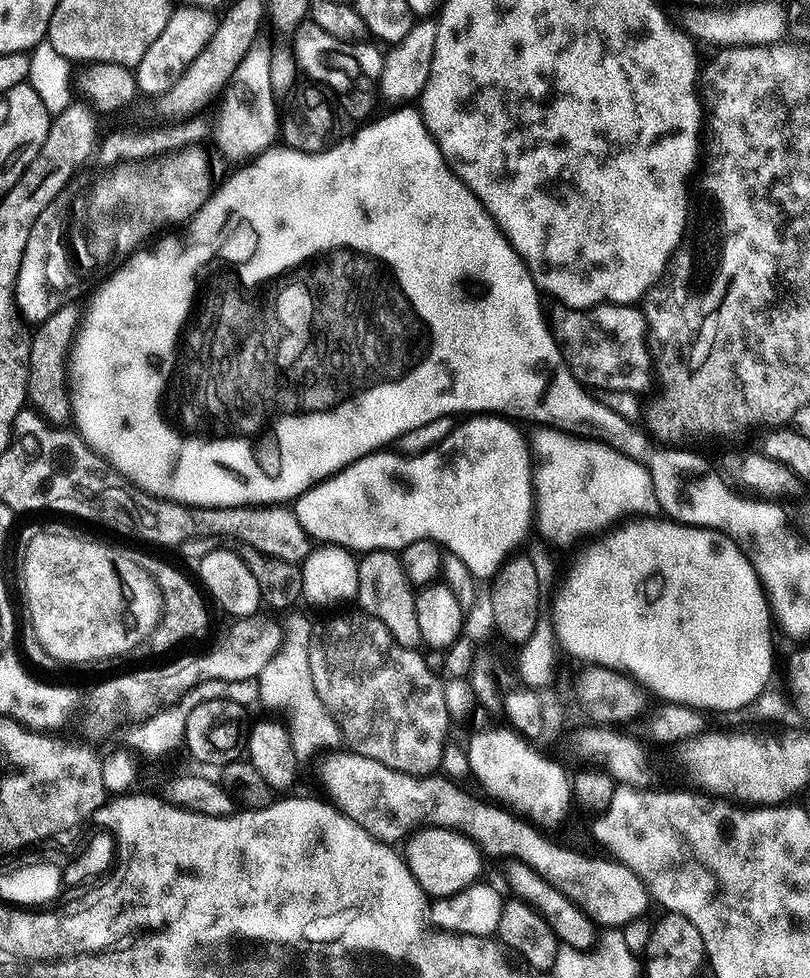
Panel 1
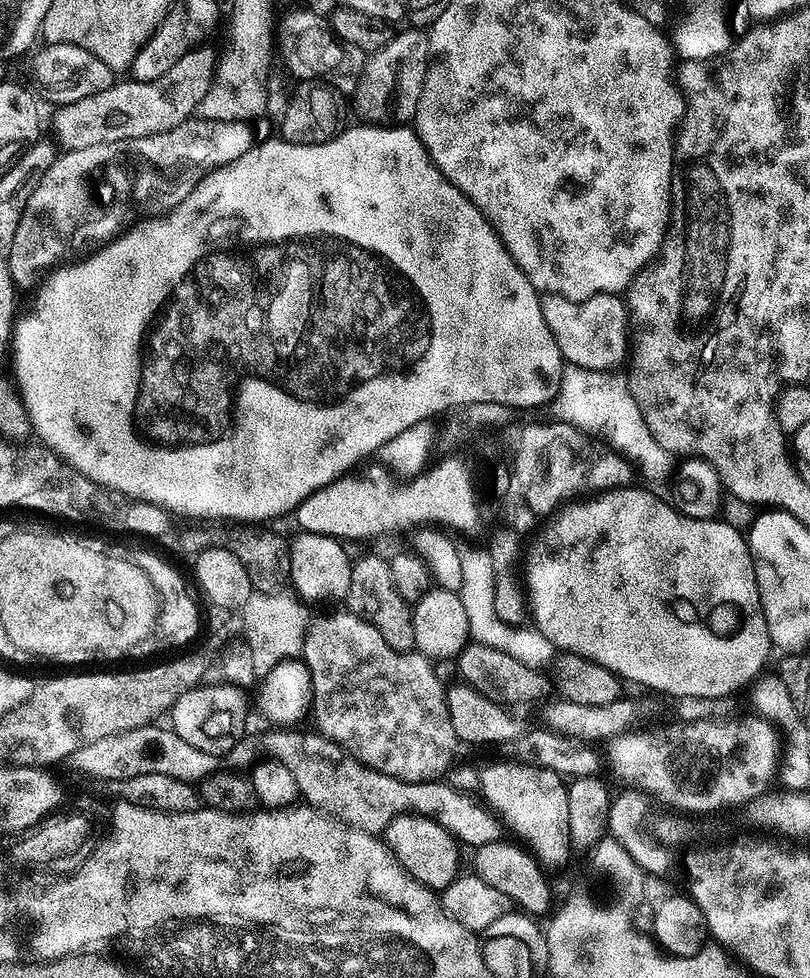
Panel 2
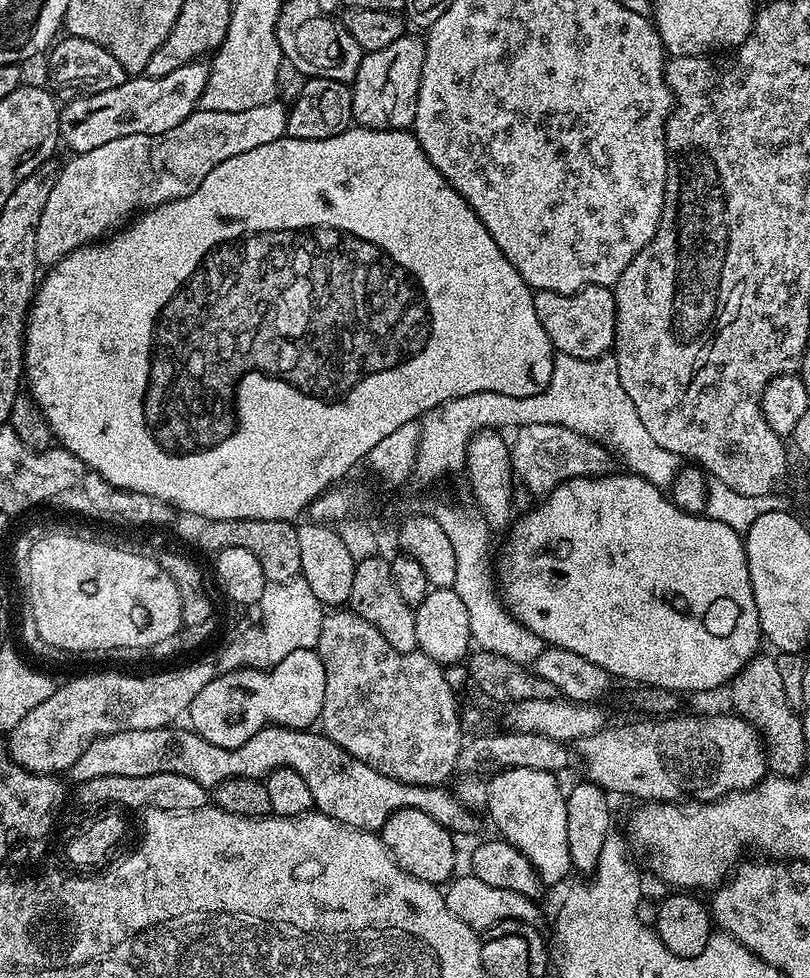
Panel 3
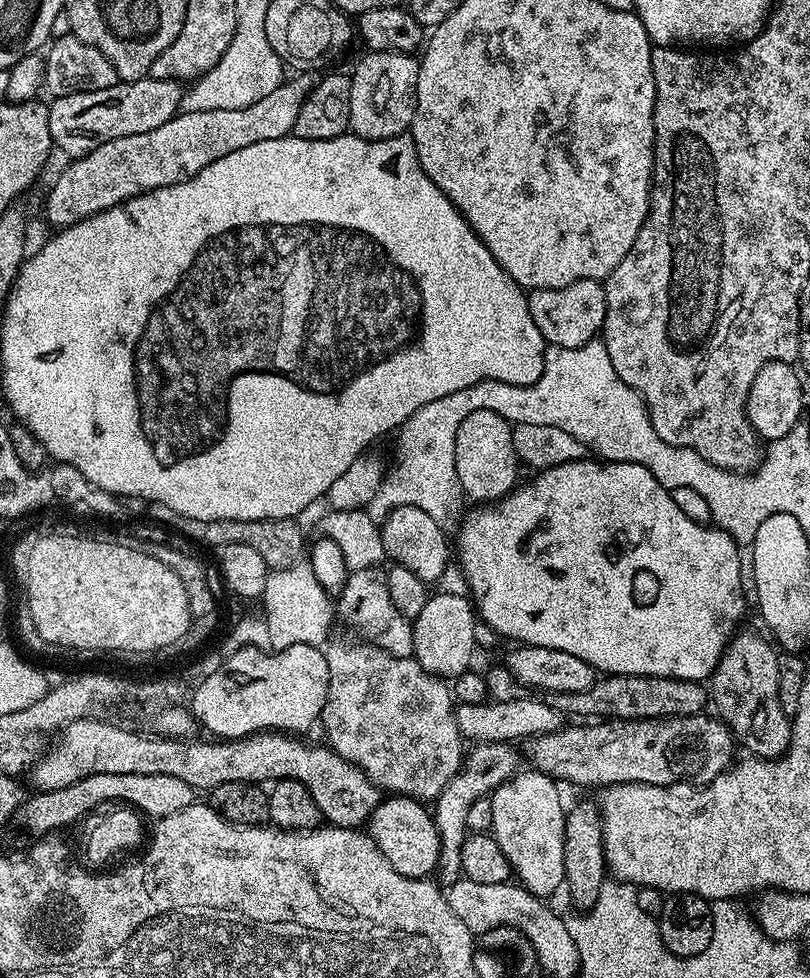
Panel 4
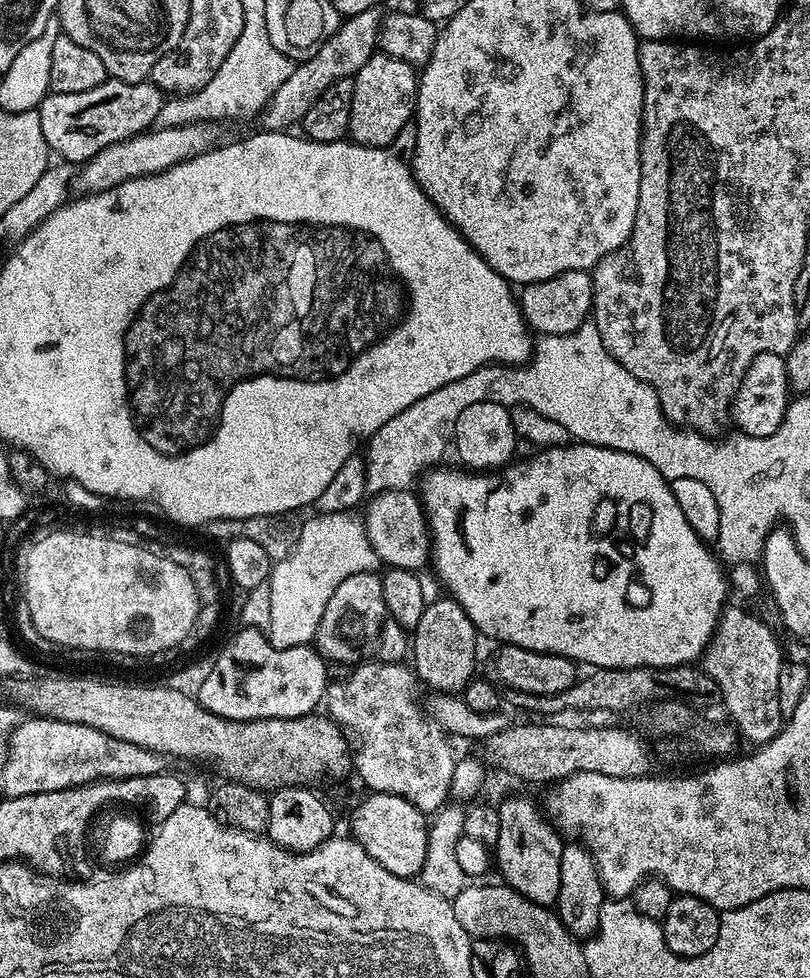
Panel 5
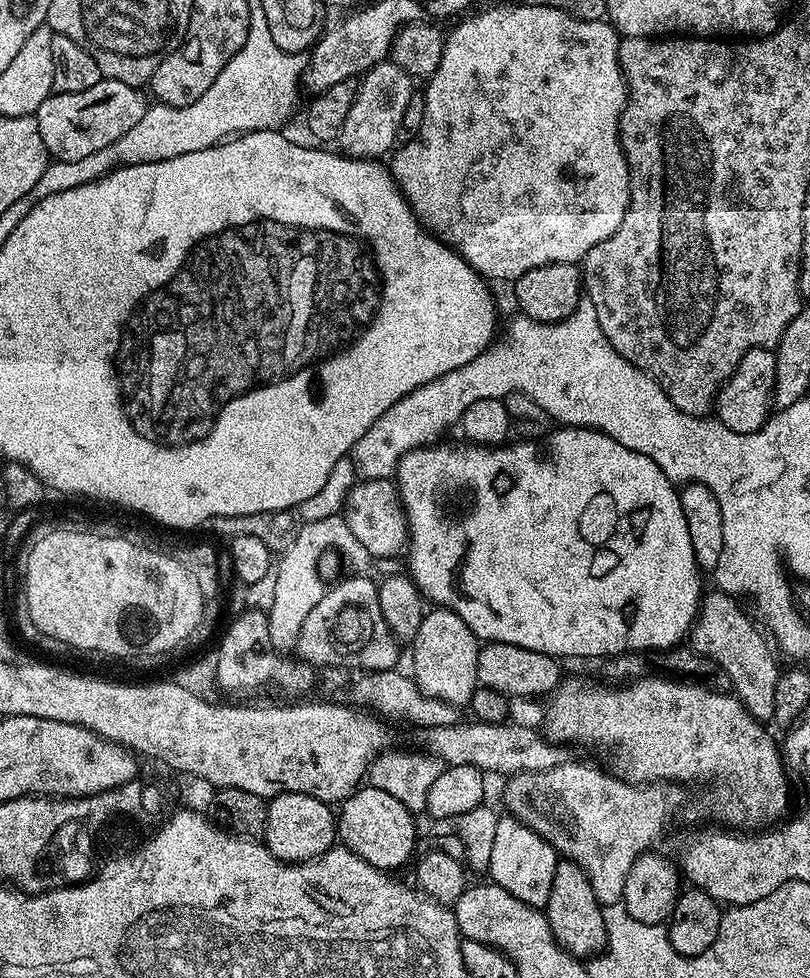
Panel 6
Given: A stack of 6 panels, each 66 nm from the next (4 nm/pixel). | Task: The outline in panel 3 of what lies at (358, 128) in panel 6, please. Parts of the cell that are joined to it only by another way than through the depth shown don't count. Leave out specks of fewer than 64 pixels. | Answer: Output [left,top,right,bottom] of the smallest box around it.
[350,34,426,132]

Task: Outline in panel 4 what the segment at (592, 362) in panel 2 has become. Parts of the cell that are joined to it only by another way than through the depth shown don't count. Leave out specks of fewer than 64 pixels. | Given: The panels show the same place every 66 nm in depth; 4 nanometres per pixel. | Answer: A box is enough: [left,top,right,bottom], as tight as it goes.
[527,280,606,348]

